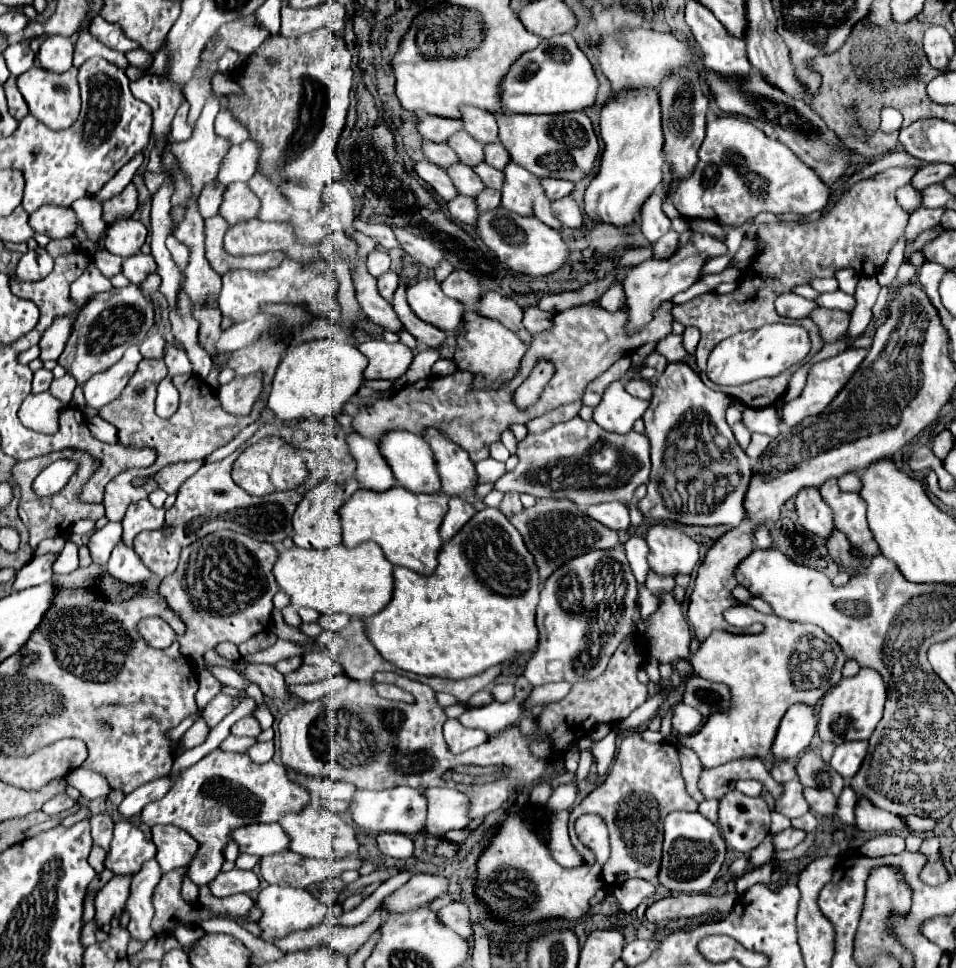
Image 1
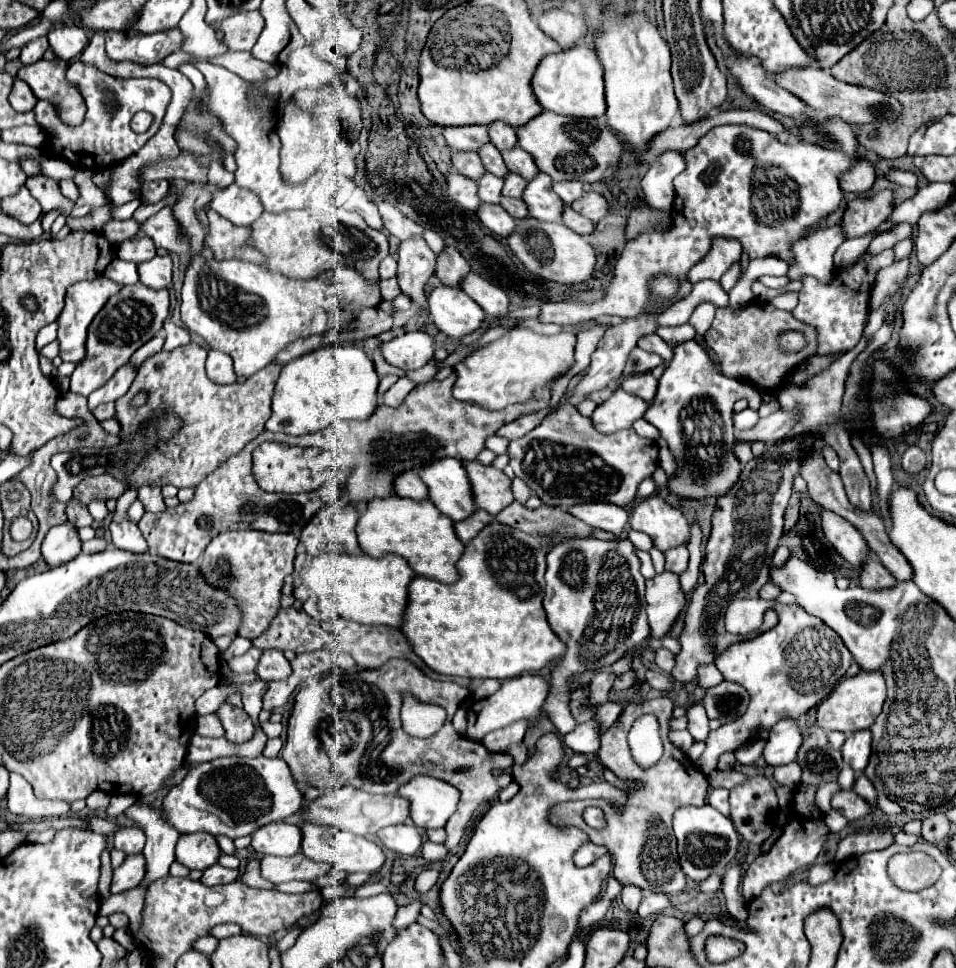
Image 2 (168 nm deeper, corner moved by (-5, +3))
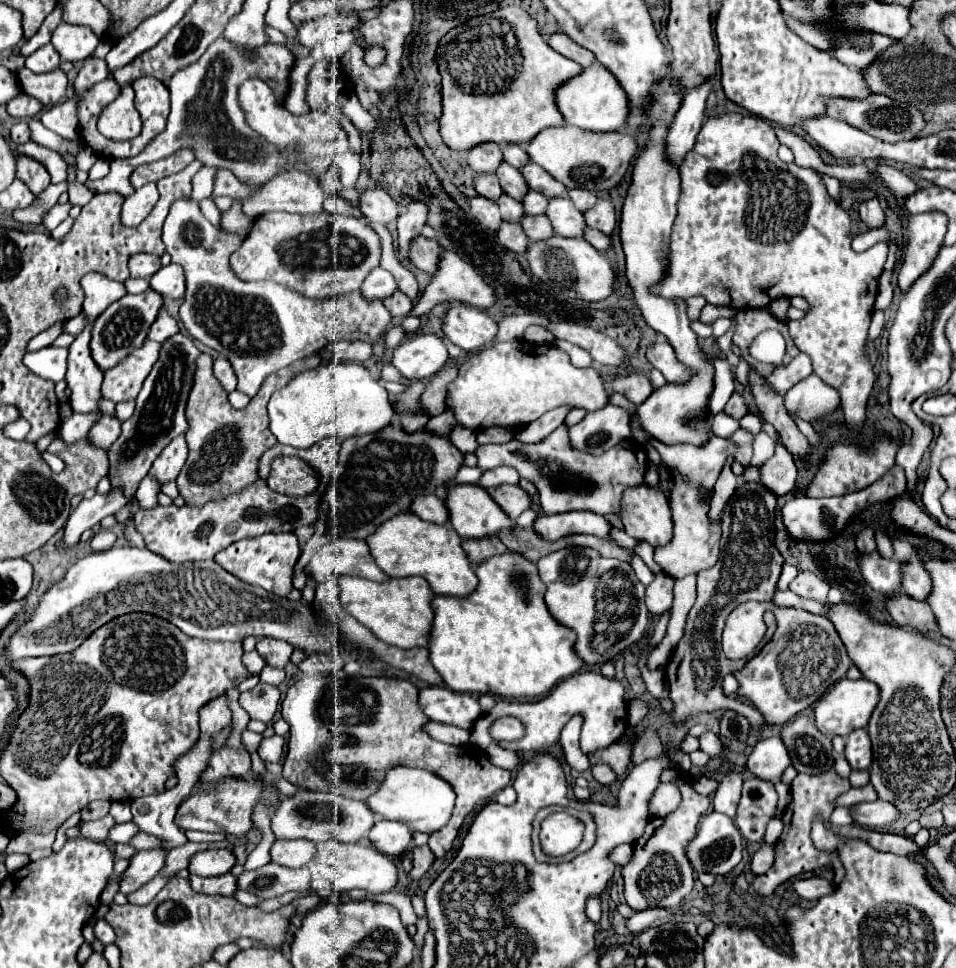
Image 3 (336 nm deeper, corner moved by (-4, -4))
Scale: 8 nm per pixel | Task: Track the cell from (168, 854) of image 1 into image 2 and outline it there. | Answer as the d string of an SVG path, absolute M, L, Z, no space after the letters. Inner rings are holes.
M189 833L179 837L175 857L189 869L207 869L219 859L219 845L209 833Z

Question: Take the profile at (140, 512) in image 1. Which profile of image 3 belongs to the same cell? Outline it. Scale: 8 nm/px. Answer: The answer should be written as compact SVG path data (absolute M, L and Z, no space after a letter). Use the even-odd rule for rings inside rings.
M184 434L182 436L176 436L164 450L162 454L154 460L152 468L150 468L150 474L154 474L160 484L166 484L168 480L176 480L180 468L184 466L188 458L188 444L186 444L186 438Z

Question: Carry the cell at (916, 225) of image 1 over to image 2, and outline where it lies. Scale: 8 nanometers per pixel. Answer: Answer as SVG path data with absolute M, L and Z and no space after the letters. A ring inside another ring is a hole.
M907 237L907 239L899 241L899 243L893 247L893 251L895 251L895 257L897 257L897 259L909 257L909 255L911 255L911 251L913 251L913 239L911 239L911 237Z

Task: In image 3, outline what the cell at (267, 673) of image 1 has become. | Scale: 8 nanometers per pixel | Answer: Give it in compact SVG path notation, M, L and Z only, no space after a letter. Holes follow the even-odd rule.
M260 638L258 644L256 644L256 650L260 652L260 656L270 664L270 666L276 666L276 668L284 668L290 660L290 654L292 654L292 646L286 642L286 640L278 640L278 638Z

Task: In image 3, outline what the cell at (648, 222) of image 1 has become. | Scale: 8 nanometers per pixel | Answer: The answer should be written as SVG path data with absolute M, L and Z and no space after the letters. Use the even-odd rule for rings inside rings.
M706 80L700 86L694 86L686 92L680 110L674 116L674 122L668 130L668 156L670 160L680 166L688 150L692 150L696 142L696 134L702 128L704 120L704 104L712 90L712 82Z

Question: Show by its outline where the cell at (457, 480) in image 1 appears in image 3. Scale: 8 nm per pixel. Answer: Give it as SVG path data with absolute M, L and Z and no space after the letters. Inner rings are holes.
M504 484L504 486L498 486L498 488L490 488L488 494L496 500L496 504L506 510L506 514L516 520L524 510L528 510L532 506L532 500L528 496L526 490L522 490L518 484L510 486L510 484Z

